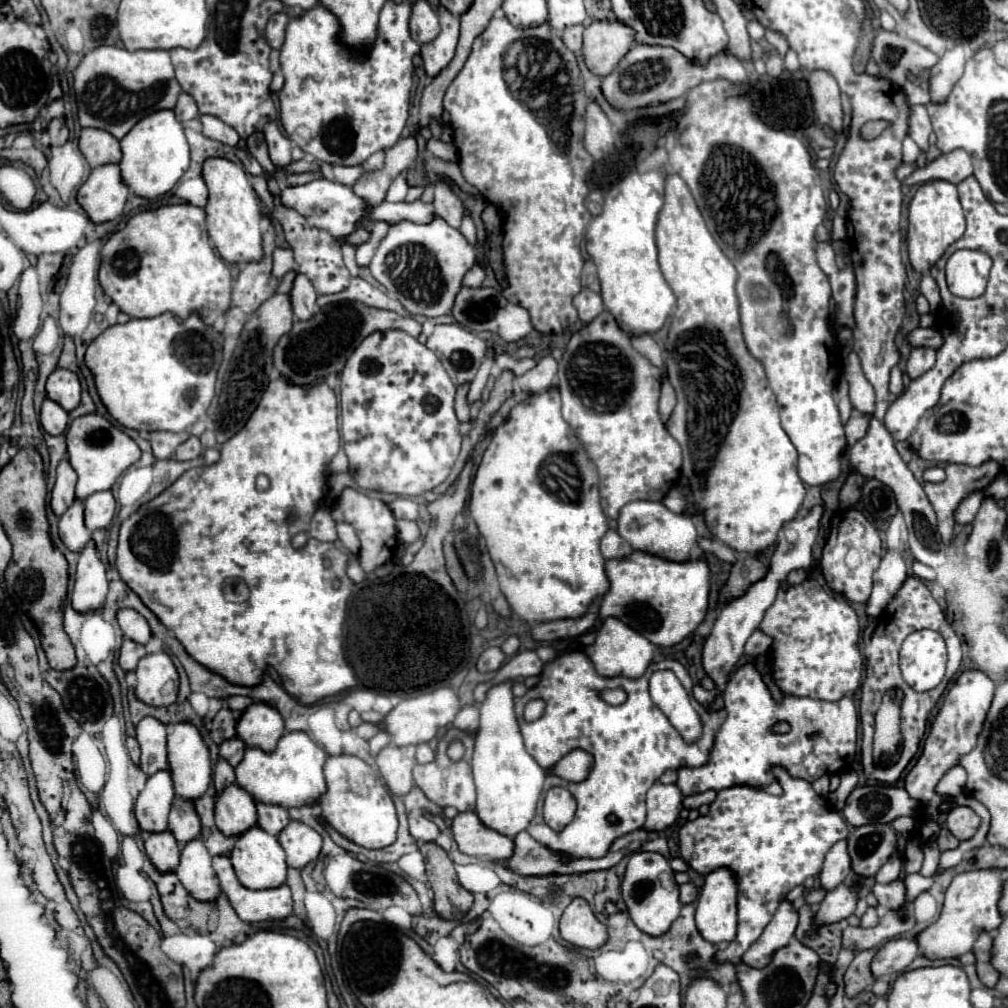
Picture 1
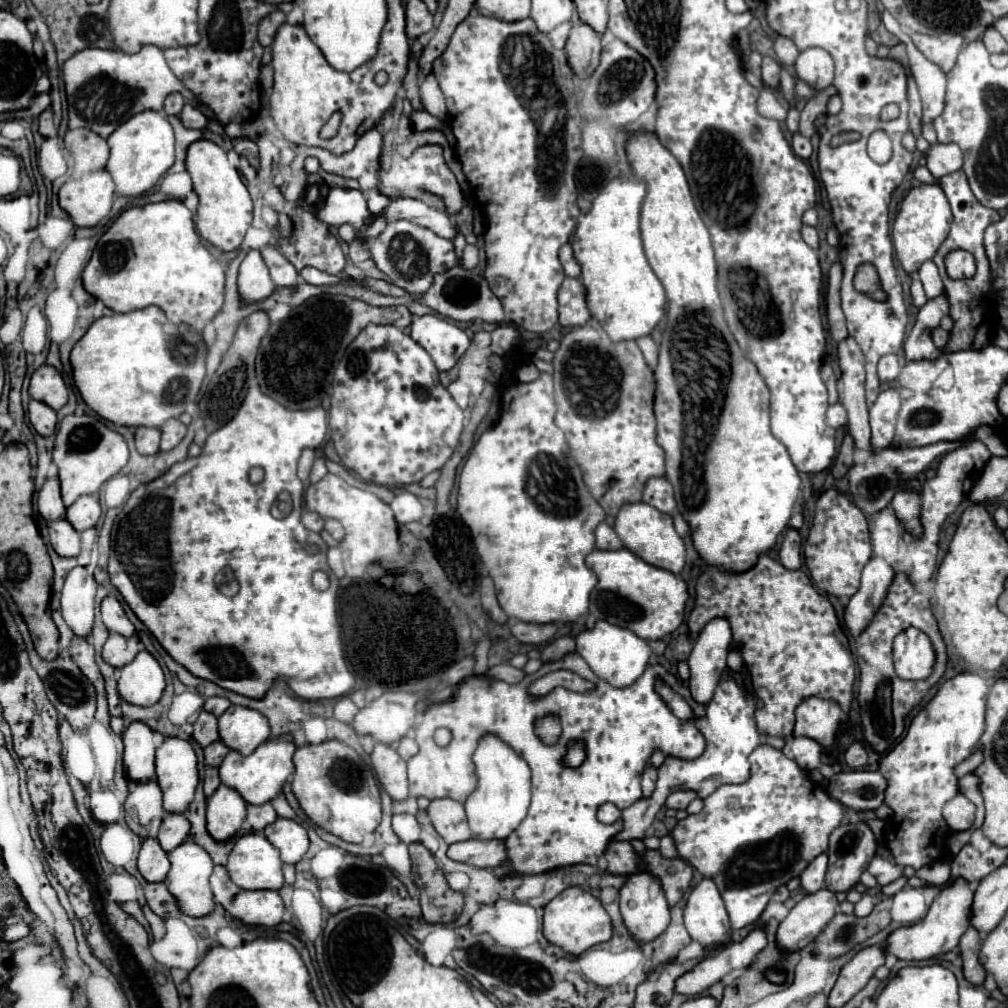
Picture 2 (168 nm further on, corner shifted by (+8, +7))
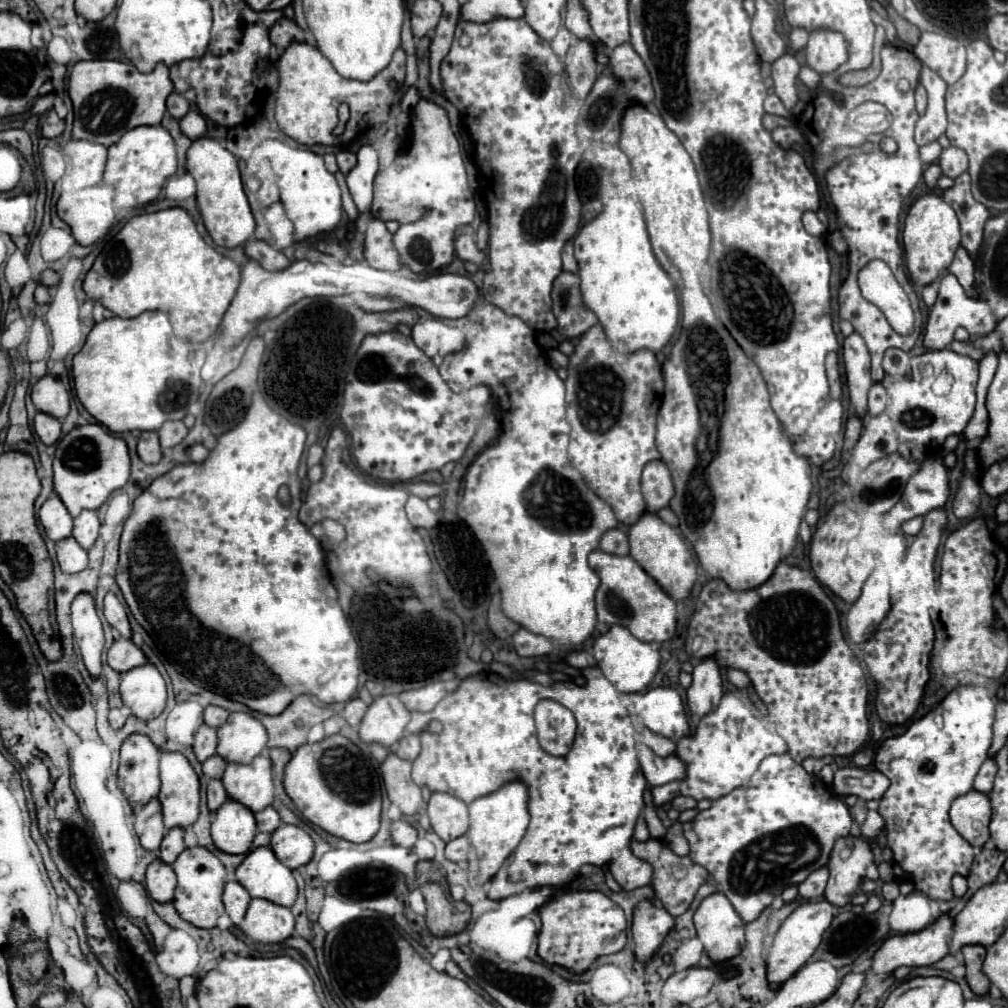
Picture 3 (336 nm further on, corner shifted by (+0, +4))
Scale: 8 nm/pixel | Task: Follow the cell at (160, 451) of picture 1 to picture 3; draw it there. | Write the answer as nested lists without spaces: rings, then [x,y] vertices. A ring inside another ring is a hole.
[[[142,431],[138,437],[138,457],[144,463],[158,463],[162,459],[158,435],[154,431]]]

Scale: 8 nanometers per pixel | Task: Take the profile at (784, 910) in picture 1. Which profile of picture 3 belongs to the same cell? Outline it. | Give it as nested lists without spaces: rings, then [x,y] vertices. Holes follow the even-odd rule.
[[[700,967],[678,971],[666,979],[662,987],[662,999],[674,1005],[688,1005],[694,997],[706,995],[718,977],[732,977],[732,975],[736,975],[734,969],[728,969],[722,975],[716,975],[712,969],[700,969]]]

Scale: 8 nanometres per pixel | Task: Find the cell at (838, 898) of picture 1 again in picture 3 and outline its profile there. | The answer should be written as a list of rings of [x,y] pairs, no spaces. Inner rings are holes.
[[[824,899],[818,903],[804,903],[796,911],[792,911],[788,919],[780,925],[766,961],[766,977],[770,977],[770,985],[774,985],[774,989],[788,981],[814,955],[822,941],[822,933],[830,927],[830,921],[834,919],[832,909],[834,907]]]

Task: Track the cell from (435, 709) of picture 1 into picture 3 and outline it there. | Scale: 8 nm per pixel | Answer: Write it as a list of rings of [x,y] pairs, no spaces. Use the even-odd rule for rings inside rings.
[[[396,695],[376,697],[360,721],[360,739],[364,743],[380,743],[384,747],[392,747],[402,739],[408,721],[410,711]]]

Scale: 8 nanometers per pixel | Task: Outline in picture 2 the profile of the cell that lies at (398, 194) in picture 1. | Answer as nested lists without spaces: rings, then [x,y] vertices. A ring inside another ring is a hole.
[[[374,188],[374,190],[368,194],[368,208],[370,208],[370,212],[372,212],[372,218],[376,218],[388,204],[390,204],[390,198],[384,196],[384,194],[380,192],[380,188]]]

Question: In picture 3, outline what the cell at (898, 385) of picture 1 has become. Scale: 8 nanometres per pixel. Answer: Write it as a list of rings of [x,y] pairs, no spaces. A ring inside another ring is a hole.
[[[888,349],[884,353],[884,361],[882,361],[882,367],[888,375],[894,375],[894,377],[904,377],[908,367],[910,367],[910,357],[906,351],[902,349]]]

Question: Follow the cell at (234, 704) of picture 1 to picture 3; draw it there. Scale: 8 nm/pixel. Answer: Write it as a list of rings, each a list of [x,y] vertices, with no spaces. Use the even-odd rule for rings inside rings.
[[[210,705],[210,707],[204,709],[204,723],[206,723],[208,727],[218,729],[220,725],[226,723],[226,719],[228,719],[228,711],[222,709],[222,707],[214,707],[214,705]]]

